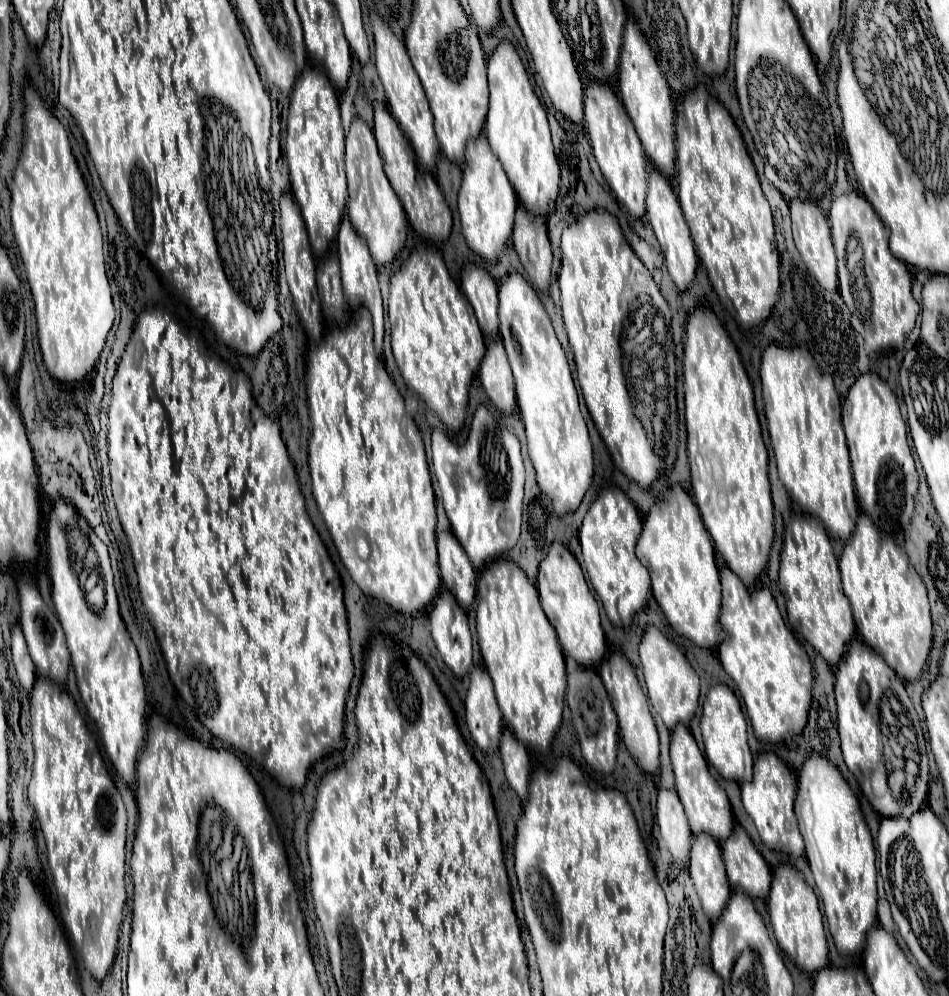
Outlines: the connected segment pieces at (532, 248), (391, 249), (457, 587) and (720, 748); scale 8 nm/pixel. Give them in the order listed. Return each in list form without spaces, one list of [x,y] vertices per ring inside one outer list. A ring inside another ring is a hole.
[[[520,204],[516,210],[512,242],[534,284],[538,284],[538,288],[542,290],[550,290],[552,252],[550,252],[546,220],[542,216],[528,212]]]
[[[358,116],[352,120],[350,132],[346,136],[346,174],[348,174],[348,194],[350,194],[348,218],[358,230],[358,234],[362,234],[362,238],[368,240],[374,262],[378,266],[388,264],[394,260],[396,252],[406,242],[406,212],[384,174],[374,132]]]
[[[450,530],[438,534],[438,564],[446,588],[454,592],[462,608],[470,610],[476,596],[476,572]]]
[[[722,682],[714,684],[704,700],[702,712],[702,738],[704,738],[704,752],[708,762],[718,770],[718,774],[726,780],[746,782],[750,780],[752,772],[752,754],[748,748],[748,724],[736,694]]]

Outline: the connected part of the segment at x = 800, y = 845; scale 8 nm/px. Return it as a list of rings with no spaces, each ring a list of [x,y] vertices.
[[[762,752],[754,762],[754,778],[752,784],[742,784],[742,802],[750,818],[754,820],[762,842],[768,848],[776,848],[788,852],[792,856],[804,854],[804,840],[798,830],[798,820],[794,814],[796,802],[796,778],[792,776],[790,768],[774,754]]]

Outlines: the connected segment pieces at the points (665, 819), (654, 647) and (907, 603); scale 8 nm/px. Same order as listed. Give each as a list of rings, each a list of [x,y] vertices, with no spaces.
[[[662,786],[658,788],[658,826],[674,860],[688,864],[688,852],[694,834],[688,826],[686,812],[676,790]]]
[[[648,624],[642,632],[640,660],[644,666],[644,682],[648,688],[648,698],[656,708],[656,712],[662,716],[668,730],[672,730],[676,724],[690,724],[698,708],[700,678],[690,666],[684,652],[672,640],[668,640],[656,626]]]
[[[862,512],[854,534],[846,542],[840,556],[840,574],[844,592],[852,604],[856,628],[864,642],[870,644],[874,652],[884,656],[898,678],[916,680],[930,654],[932,620],[926,586],[914,566],[910,578],[910,562],[906,550],[894,536],[882,538],[882,532],[874,520]]]

